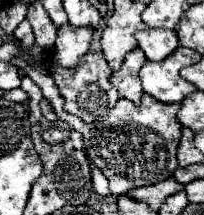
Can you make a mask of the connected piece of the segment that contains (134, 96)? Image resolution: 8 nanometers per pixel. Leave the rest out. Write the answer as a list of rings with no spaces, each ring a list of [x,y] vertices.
[[[136,48],[124,58],[124,64],[120,66],[120,70],[112,72],[112,76],[110,76],[110,82],[120,92],[120,96],[132,100],[134,104],[138,104],[138,100],[142,98],[142,86],[140,86],[138,72],[144,66],[144,62],[146,62],[144,52],[140,48]]]

